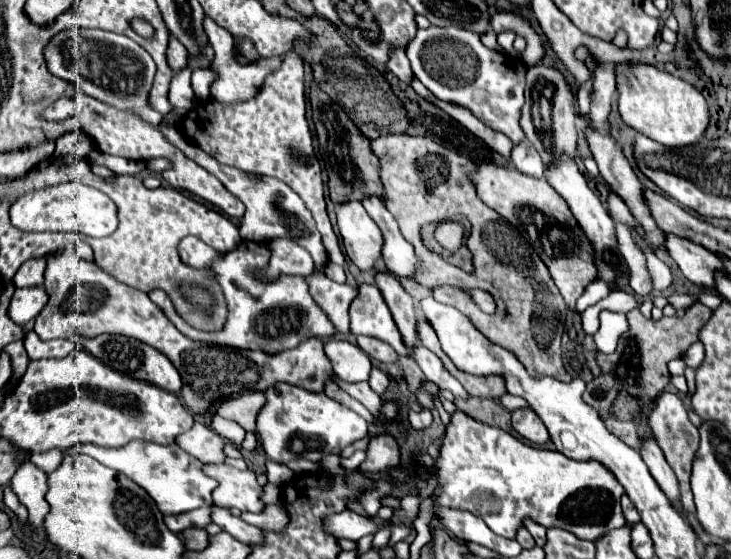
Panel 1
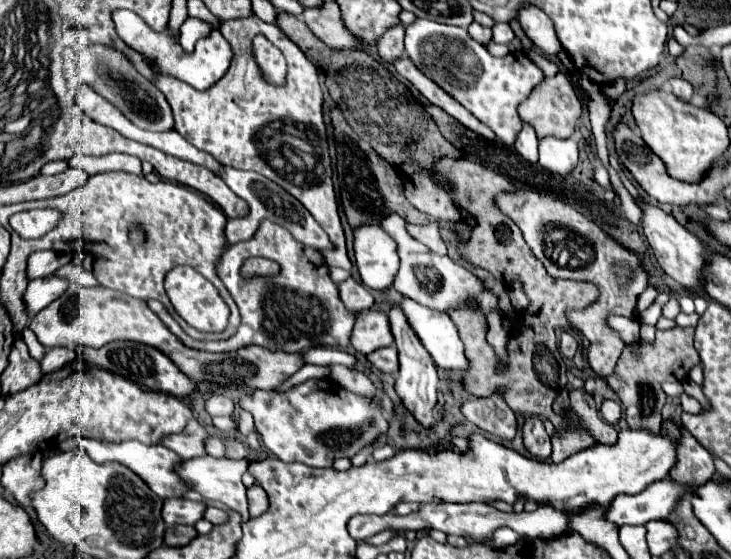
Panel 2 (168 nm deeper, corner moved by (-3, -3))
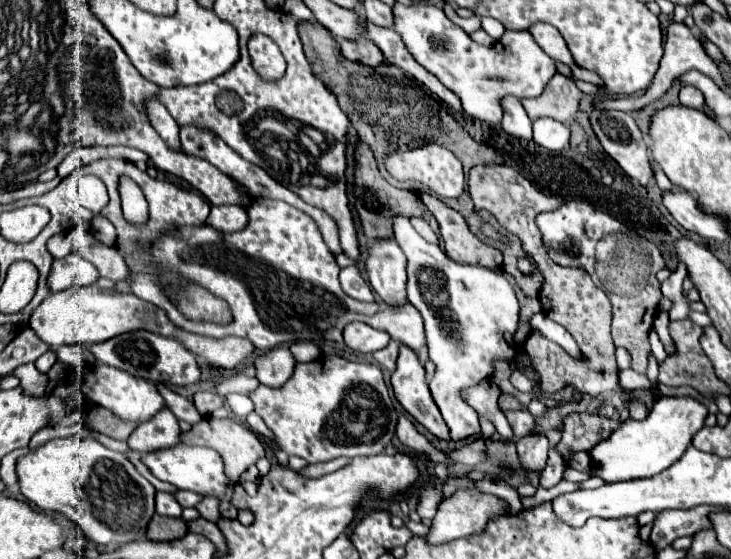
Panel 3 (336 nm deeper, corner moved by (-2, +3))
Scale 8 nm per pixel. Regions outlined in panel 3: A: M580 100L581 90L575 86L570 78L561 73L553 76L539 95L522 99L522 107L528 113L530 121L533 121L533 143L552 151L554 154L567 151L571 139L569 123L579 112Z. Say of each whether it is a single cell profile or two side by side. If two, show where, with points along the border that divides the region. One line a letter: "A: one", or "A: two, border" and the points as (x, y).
A: two, border (533, 121), (547, 116), (568, 124)

